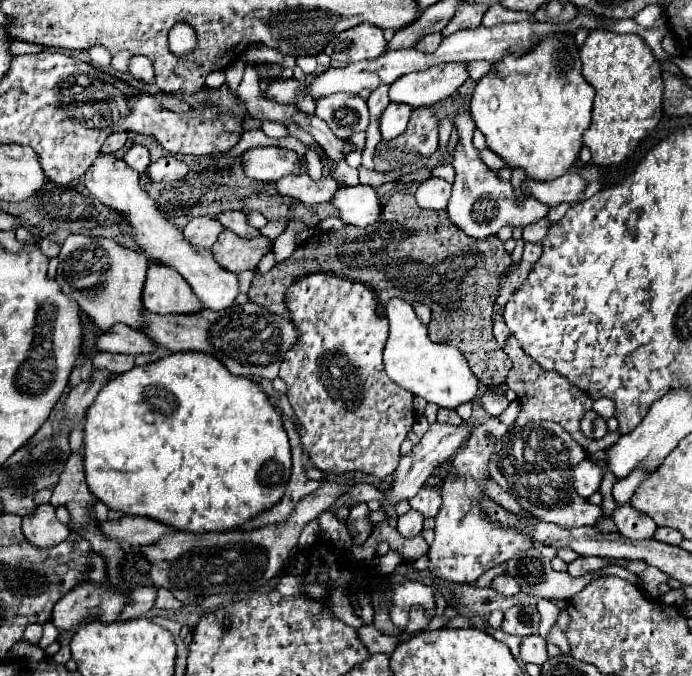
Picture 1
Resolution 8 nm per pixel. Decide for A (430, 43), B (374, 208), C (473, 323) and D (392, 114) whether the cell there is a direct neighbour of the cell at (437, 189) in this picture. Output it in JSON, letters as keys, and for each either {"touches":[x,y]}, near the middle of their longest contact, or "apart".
{"A":"apart","B":"apart","C":{"touches":[426,208]},"D":"apart"}

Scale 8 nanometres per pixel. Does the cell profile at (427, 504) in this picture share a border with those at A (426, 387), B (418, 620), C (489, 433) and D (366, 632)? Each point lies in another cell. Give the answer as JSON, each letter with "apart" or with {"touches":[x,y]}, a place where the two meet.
{"A":"apart","B":"apart","C":{"touches":[441,502]},"D":"apart"}

